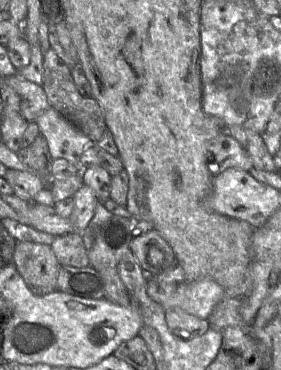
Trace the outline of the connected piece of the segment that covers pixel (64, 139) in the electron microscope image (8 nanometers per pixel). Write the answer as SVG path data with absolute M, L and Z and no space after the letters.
M51 106L36 119L36 123L47 141L52 160L63 158L79 165L83 152L96 145Z

